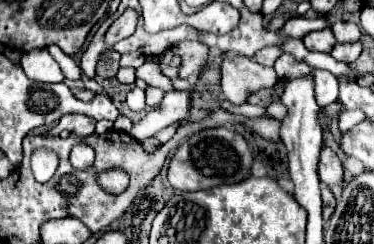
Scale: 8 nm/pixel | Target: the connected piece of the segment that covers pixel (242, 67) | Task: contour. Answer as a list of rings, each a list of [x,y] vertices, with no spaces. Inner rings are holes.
[[[240,55],[225,58],[221,62],[221,76],[223,76],[221,84],[223,94],[231,104],[245,104],[253,92],[273,88],[279,82],[275,70],[267,70],[253,58]],[[237,82],[245,82],[245,86],[241,84],[237,86]]]

